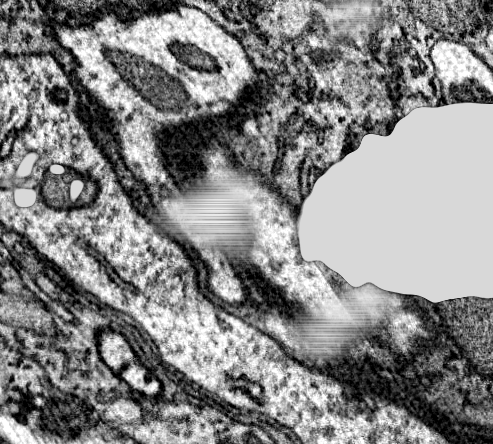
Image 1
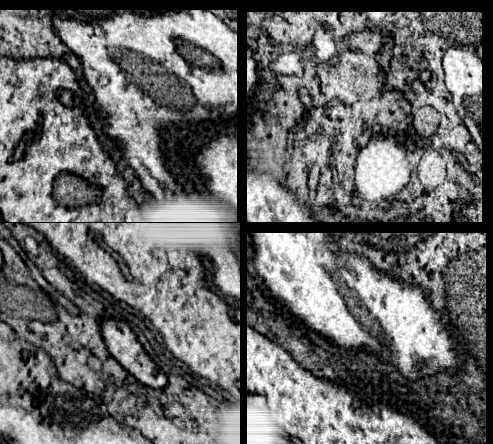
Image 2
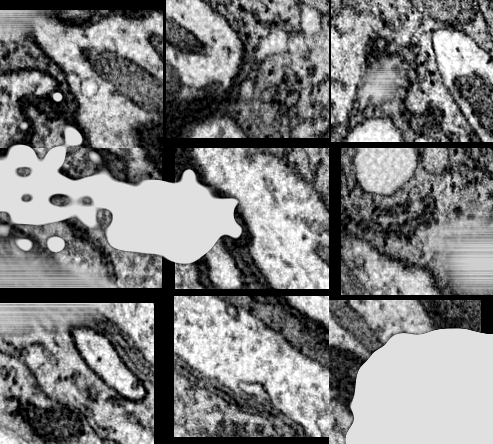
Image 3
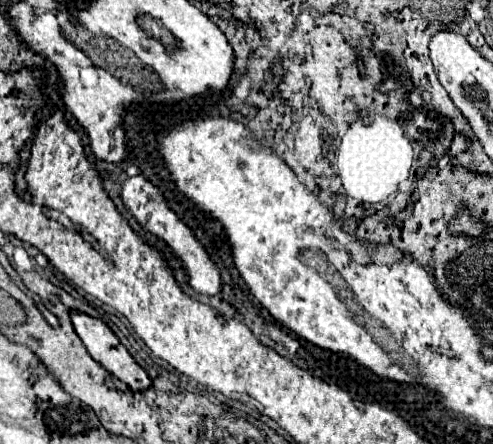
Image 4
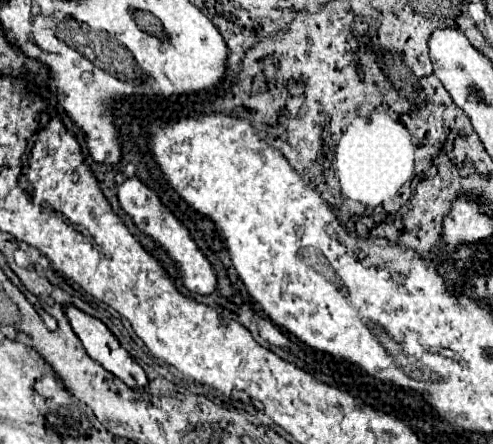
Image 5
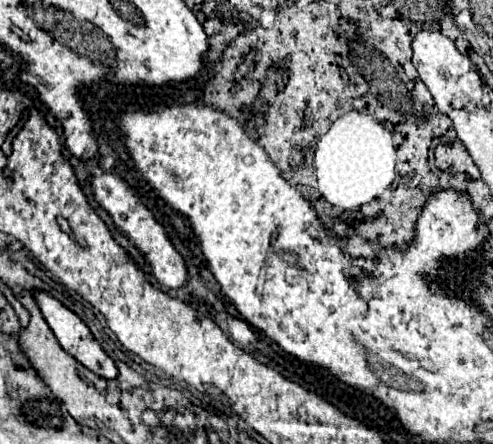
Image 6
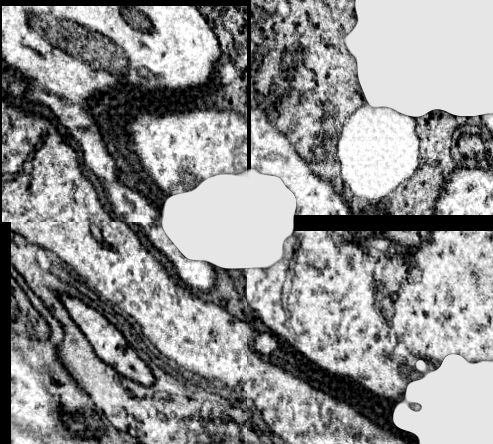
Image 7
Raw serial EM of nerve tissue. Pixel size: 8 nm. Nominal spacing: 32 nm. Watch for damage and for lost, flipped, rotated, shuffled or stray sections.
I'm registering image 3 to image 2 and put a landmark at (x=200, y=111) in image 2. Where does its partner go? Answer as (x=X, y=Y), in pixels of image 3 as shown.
(x=190, y=97)

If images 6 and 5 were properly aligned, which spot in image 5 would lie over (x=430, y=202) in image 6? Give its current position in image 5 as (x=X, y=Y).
(x=451, y=197)

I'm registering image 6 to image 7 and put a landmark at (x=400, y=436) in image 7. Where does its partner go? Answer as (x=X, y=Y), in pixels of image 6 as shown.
(x=370, y=431)

